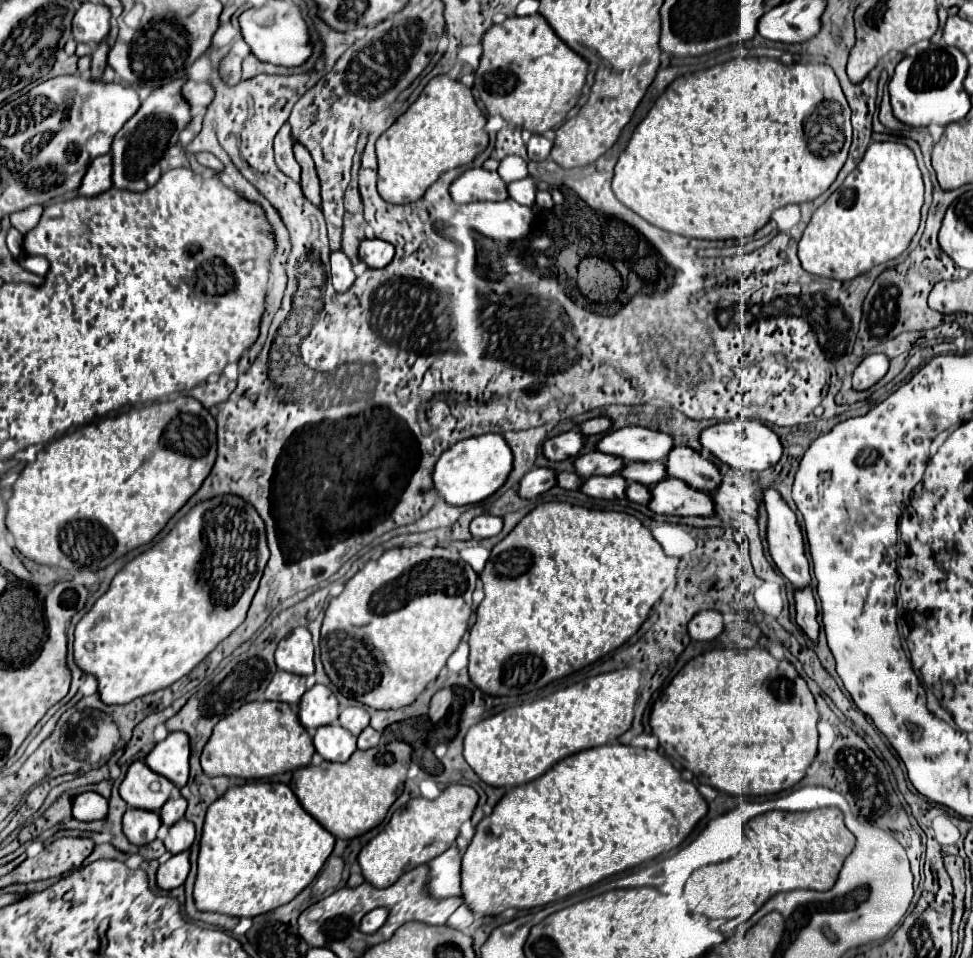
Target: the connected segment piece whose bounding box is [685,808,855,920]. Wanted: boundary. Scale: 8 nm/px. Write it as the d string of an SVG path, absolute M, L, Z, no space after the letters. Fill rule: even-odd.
M819 808L811 812L765 812L757 818L749 820L743 826L743 848L739 850L737 858L731 858L729 862L715 862L707 864L701 870L695 870L687 884L685 894L697 894L689 896L689 908L693 912L705 914L707 918L725 918L731 920L739 914L753 916L773 894L787 892L795 888L809 888L809 890L829 890L837 874L845 862L845 858L851 854L855 846L855 836L845 828L843 814L839 808Z

